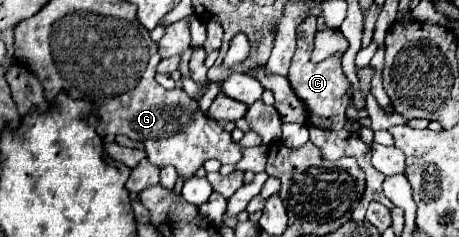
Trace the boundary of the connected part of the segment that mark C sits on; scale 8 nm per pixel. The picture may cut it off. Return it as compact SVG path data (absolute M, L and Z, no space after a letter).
M316 16L306 18L298 26L298 30L296 30L298 48L296 48L296 58L294 58L296 70L290 70L288 80L294 86L294 92L298 94L298 98L302 98L306 102L306 106L310 106L310 124L308 124L310 142L322 150L322 158L340 160L342 156L354 156L358 160L360 168L366 172L366 192L364 192L364 196L360 200L360 206L356 208L356 212L352 216L354 220L364 220L364 214L366 214L366 208L368 208L370 200L378 200L386 208L392 208L392 202L388 202L388 198L382 192L382 182L384 182L386 176L382 176L382 172L374 170L374 166L370 164L370 156L366 156L370 148L358 138L358 134L348 132L344 128L344 124L346 124L344 110L346 110L350 98L348 98L348 80L346 80L346 76L342 72L342 64L340 64L342 54L332 54L330 58L326 58L322 62L312 62L310 58L312 50L314 50L316 27Z

